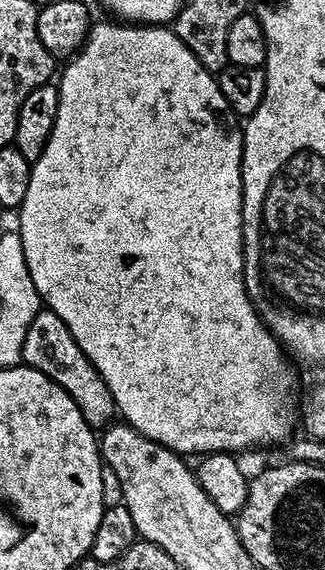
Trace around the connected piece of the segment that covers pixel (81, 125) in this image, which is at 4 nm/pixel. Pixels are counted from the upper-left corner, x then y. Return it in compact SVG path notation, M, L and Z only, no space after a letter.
M127 21L108 22L112 23L93 22L89 26L84 46L63 64L65 67L64 72L60 75L60 96L56 99L56 120L51 120L48 138L45 139L44 146L40 149L40 156L32 163L30 185L26 189L26 197L22 201L22 205L18 209L18 215L20 215L18 234L22 241L22 253L26 257L26 265L30 269L30 277L34 281L34 289L38 289L41 304L47 310L58 313L58 317L62 317L66 329L70 329L74 341L78 341L82 353L86 353L86 357L94 365L94 369L98 369L102 381L106 381L116 402L119 418L131 425L138 433L150 437L150 441L170 448L181 457L189 457L188 455L203 457L214 451L241 453L240 451L246 450L247 447L268 447L271 443L280 442L283 444L293 438L292 430L295 427L297 430L298 403L292 400L292 371L288 368L289 360L281 348L280 340L272 334L272 331L256 312L255 302L249 297L244 284L244 222L242 221L244 190L242 189L242 169L240 168L244 152L244 133L241 120L226 101L220 88L219 78L213 72L207 71L202 65L202 61L198 61L198 57L194 57L194 53L190 53L190 49L186 49L186 45L176 36L176 32L172 30L171 26L137 25Z

